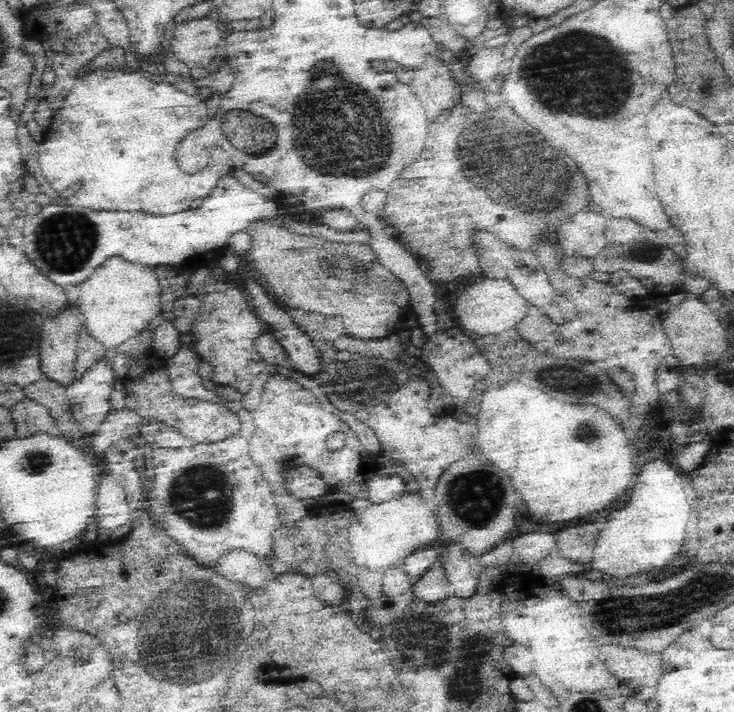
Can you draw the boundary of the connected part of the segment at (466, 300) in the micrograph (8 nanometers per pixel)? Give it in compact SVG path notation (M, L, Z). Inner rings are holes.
M484 276L478 278L476 282L466 286L464 293L454 302L454 312L456 325L461 328L464 326L466 330L478 332L482 336L486 334L498 334L510 329L516 329L518 324L528 316L529 312L518 312L520 310L521 294L516 289L516 285L512 279L508 277L490 278ZM512 304L516 310L512 310Z

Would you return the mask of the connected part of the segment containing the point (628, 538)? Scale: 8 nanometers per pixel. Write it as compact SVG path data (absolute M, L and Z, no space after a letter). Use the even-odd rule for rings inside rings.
M653 458L640 466L640 474L632 487L630 500L624 508L614 510L607 518L604 530L600 530L589 568L603 572L607 580L621 578L632 580L636 574L654 572L656 568L668 566L674 554L682 552L686 542L696 542L700 525L700 508L692 500L687 487L687 476L672 466L668 460ZM670 526L676 530L676 538L670 538Z

